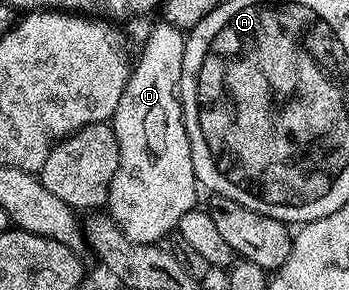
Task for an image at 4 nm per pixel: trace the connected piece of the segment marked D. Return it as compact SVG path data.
M163 20L158 21L158 26L150 28L141 55L138 58L136 55L132 63L129 79L123 88L123 96L119 96L119 108L115 108L111 119L115 140L119 144L119 168L115 172L115 180L111 180L107 214L132 242L144 246L160 243L160 238L167 237L169 233L172 235L181 217L198 205L199 183L193 171L191 144L187 136L185 117L181 111L179 93L186 37L186 31Z

